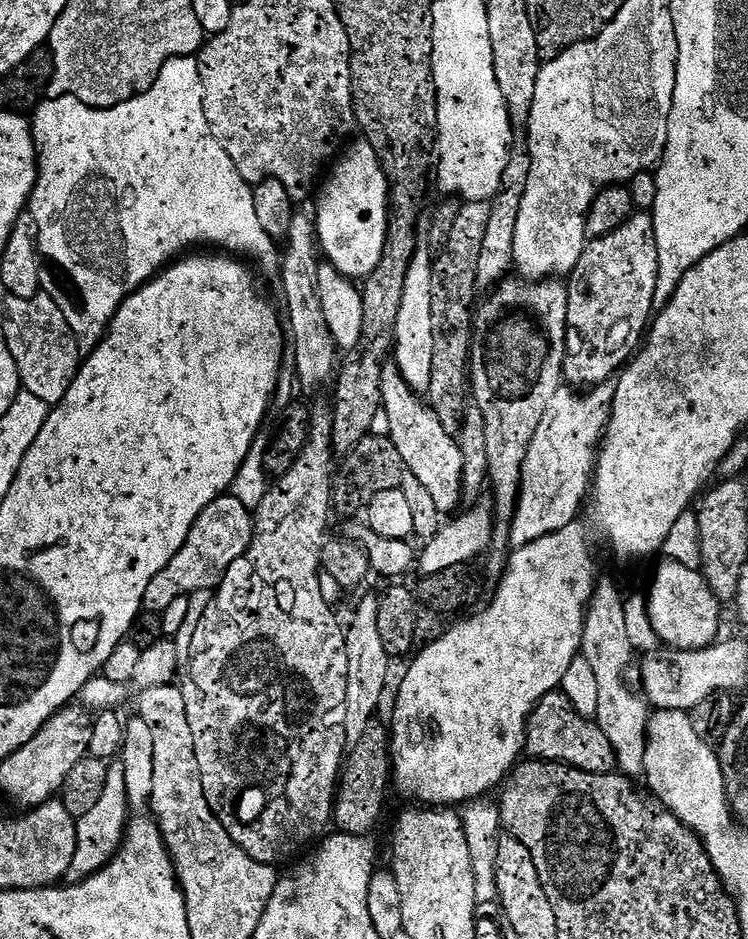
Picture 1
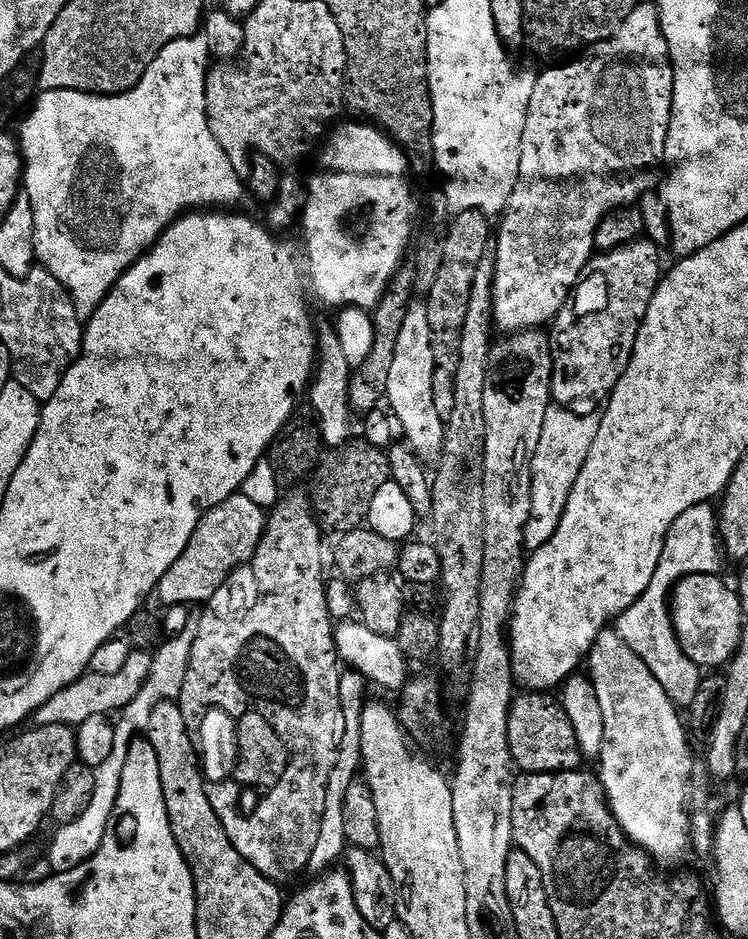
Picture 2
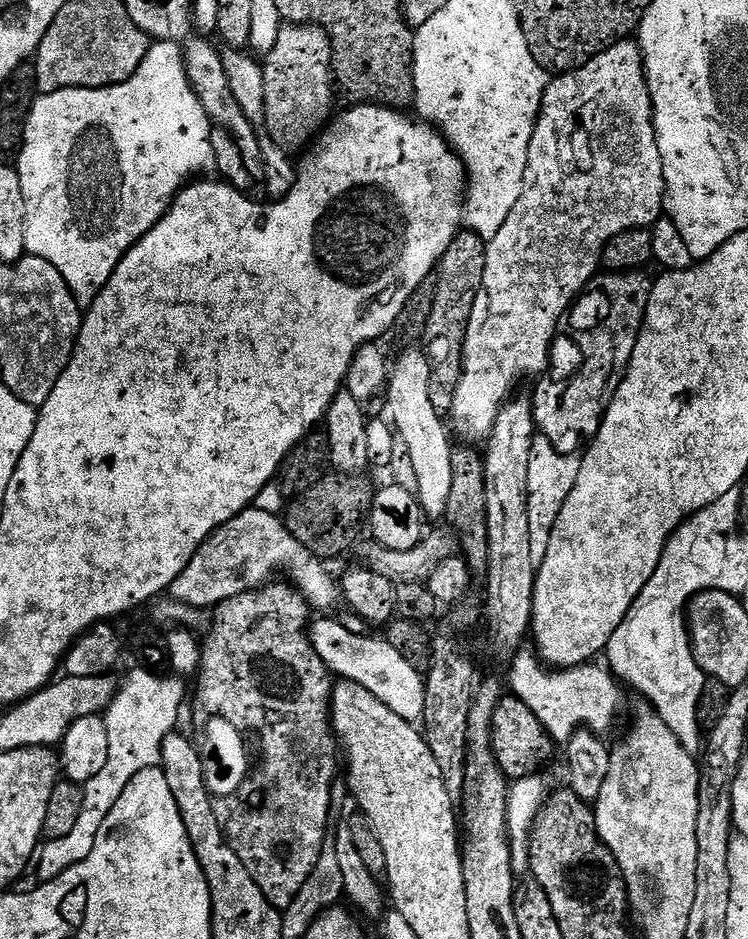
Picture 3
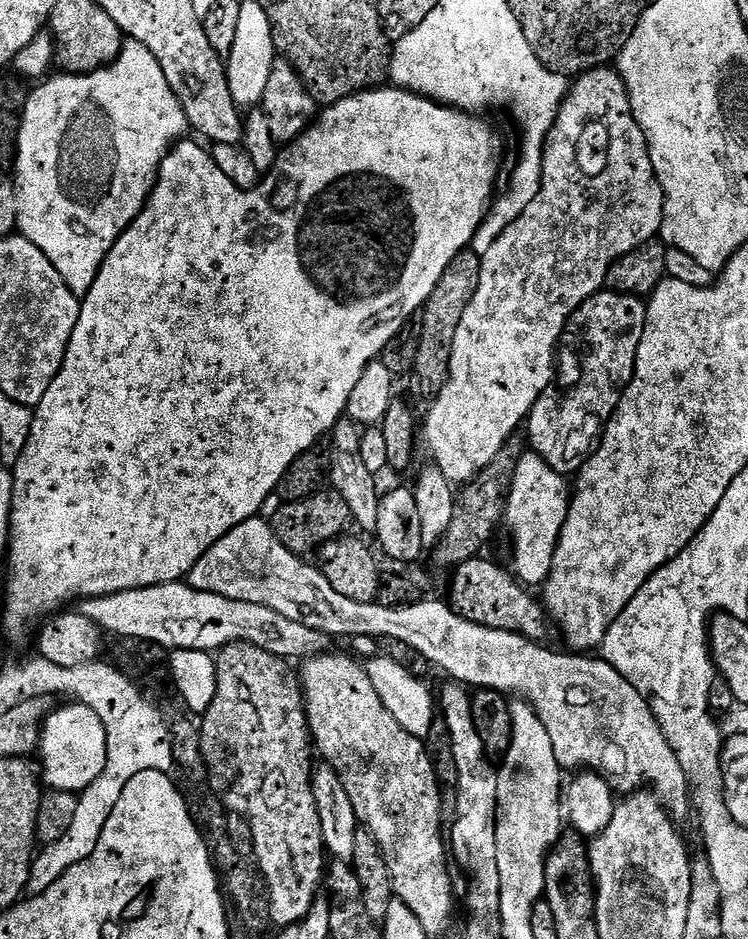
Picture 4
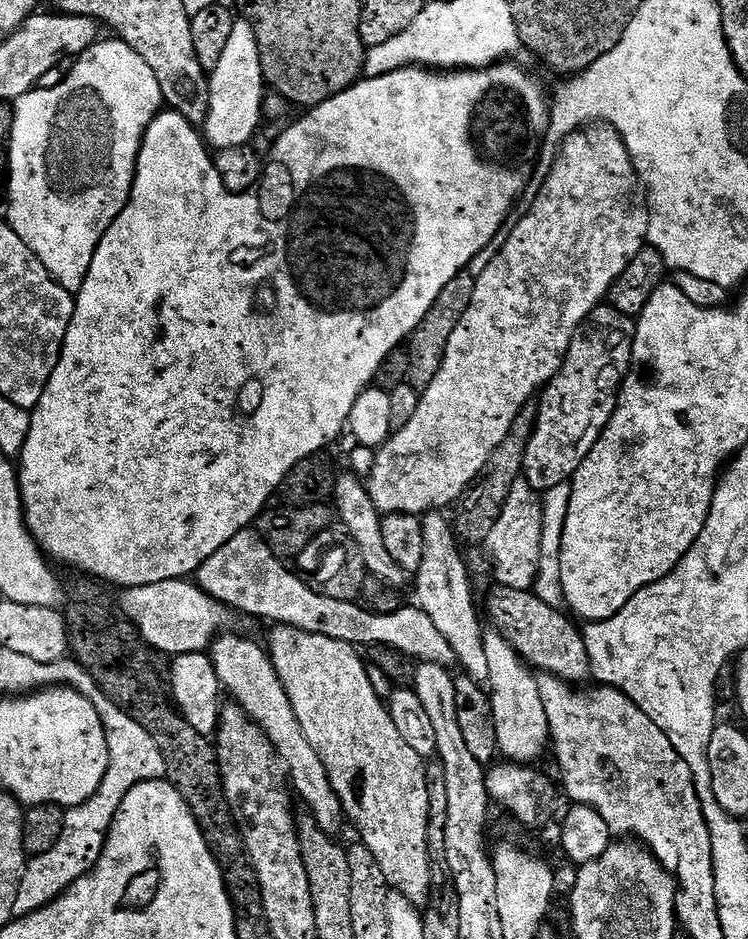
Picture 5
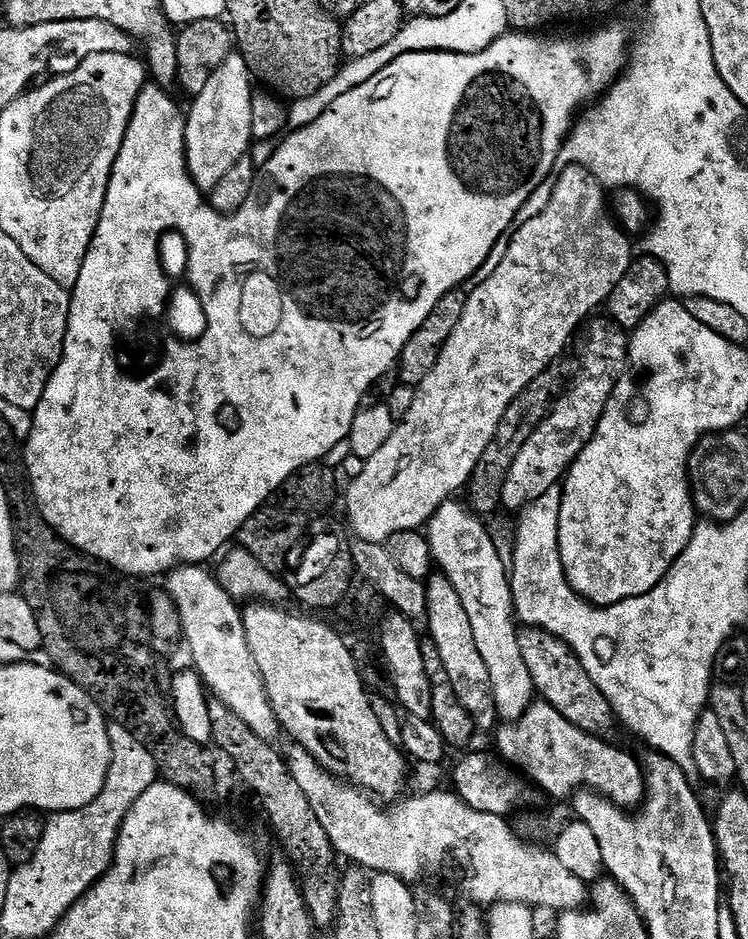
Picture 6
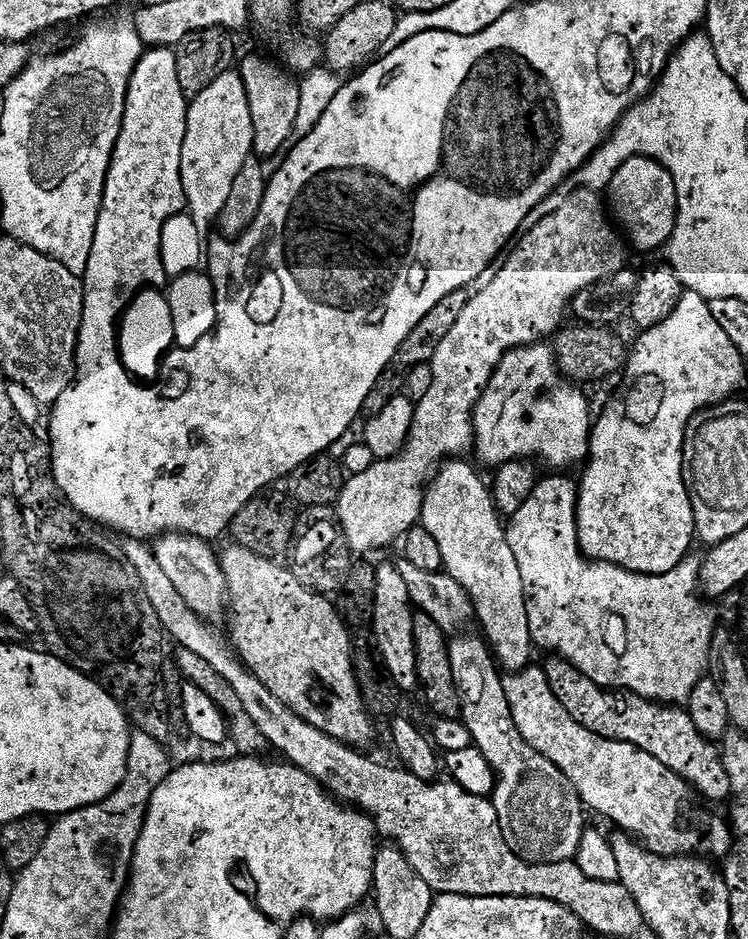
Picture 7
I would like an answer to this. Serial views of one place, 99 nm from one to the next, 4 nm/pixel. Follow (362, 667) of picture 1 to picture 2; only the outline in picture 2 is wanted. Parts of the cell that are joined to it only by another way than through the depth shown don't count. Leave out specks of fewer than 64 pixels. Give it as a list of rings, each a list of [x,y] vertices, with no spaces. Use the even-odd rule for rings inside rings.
[[[351,670],[343,673],[341,678],[341,715],[344,716],[344,726],[342,735],[339,737],[336,768],[331,771],[330,780],[326,787],[325,812],[321,816],[318,842],[315,843],[314,852],[307,867],[309,873],[316,872],[312,874],[324,874],[329,870],[335,869],[341,863],[345,852],[346,841],[342,830],[342,810],[344,809],[346,790],[350,790],[350,786],[357,783],[358,773],[362,768],[360,758],[360,719],[366,703],[364,688],[366,689],[366,681],[363,676]]]

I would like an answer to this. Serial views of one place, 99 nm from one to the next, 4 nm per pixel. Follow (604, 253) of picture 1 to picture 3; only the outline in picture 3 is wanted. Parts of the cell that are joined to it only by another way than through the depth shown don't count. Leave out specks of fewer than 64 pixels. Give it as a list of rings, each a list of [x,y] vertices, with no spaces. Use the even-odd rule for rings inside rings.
[[[634,271],[634,272],[608,272],[608,273],[607,273],[607,274],[597,274],[597,275],[595,275],[595,276],[593,276],[593,278],[592,278],[592,280],[591,280],[591,281],[590,281],[590,283],[588,283],[588,287],[587,287],[587,291],[585,291],[585,292],[584,292],[584,293],[581,293],[581,294],[580,294],[580,296],[578,296],[578,297],[577,297],[577,298],[576,298],[576,300],[575,300],[575,302],[574,302],[574,303],[573,303],[573,306],[572,306],[572,308],[570,308],[570,309],[569,309],[569,312],[568,312],[568,315],[567,315],[567,318],[566,318],[566,325],[567,325],[567,324],[568,324],[568,326],[569,326],[569,328],[570,328],[570,332],[571,332],[571,334],[572,334],[572,338],[573,338],[573,340],[574,340],[574,341],[576,341],[576,342],[586,342],[586,343],[584,343],[584,344],[583,344],[583,346],[582,346],[582,348],[583,348],[583,350],[584,350],[584,351],[586,351],[586,352],[587,352],[587,353],[586,353],[586,354],[585,354],[585,356],[584,356],[584,354],[583,354],[583,352],[582,352],[582,350],[581,350],[581,348],[580,348],[580,346],[579,346],[579,344],[578,344],[578,343],[576,343],[576,342],[574,342],[574,341],[573,341],[573,340],[572,340],[572,339],[571,339],[571,338],[570,338],[570,337],[568,337],[568,336],[563,336],[563,334],[558,334],[558,335],[556,335],[556,336],[554,336],[554,337],[553,337],[553,339],[552,339],[552,344],[551,344],[551,346],[550,346],[550,348],[549,348],[549,349],[548,349],[548,368],[547,368],[547,370],[546,370],[546,372],[545,372],[545,373],[543,373],[543,376],[542,376],[542,377],[541,377],[541,379],[539,379],[539,380],[538,380],[538,381],[537,381],[537,383],[539,383],[539,384],[538,384],[538,386],[537,386],[537,387],[536,387],[536,388],[535,388],[535,390],[534,390],[534,394],[533,394],[533,393],[532,393],[532,401],[533,401],[533,409],[532,409],[532,416],[533,416],[533,423],[534,423],[534,424],[535,424],[535,427],[536,427],[536,428],[537,428],[537,429],[538,429],[538,430],[539,430],[539,431],[540,431],[540,429],[541,429],[541,430],[542,430],[542,432],[541,432],[541,435],[542,435],[542,436],[543,436],[543,437],[544,437],[544,438],[545,438],[545,439],[548,439],[548,440],[549,440],[549,441],[550,441],[550,443],[551,443],[551,445],[552,445],[552,446],[554,446],[554,448],[555,448],[555,449],[556,449],[556,452],[558,452],[558,453],[562,453],[562,454],[564,454],[564,455],[573,455],[573,454],[574,454],[574,453],[575,453],[575,452],[576,452],[576,451],[577,451],[577,450],[576,450],[576,448],[577,448],[577,447],[578,447],[578,446],[579,446],[579,444],[580,444],[580,442],[582,442],[582,444],[588,444],[588,443],[591,443],[591,441],[592,441],[592,438],[593,438],[593,436],[595,436],[595,435],[596,435],[596,432],[597,432],[597,431],[598,431],[598,430],[599,430],[599,429],[600,429],[600,423],[601,423],[601,421],[602,421],[602,420],[603,420],[603,415],[604,415],[604,413],[606,413],[606,412],[607,412],[607,409],[608,409],[608,407],[609,407],[609,405],[610,405],[610,404],[611,404],[611,403],[612,403],[612,399],[613,399],[613,397],[614,397],[614,396],[615,396],[615,394],[616,394],[616,390],[617,390],[617,388],[618,388],[618,386],[619,386],[619,385],[620,385],[620,384],[621,384],[621,382],[622,382],[622,381],[623,381],[623,380],[624,380],[624,376],[625,376],[625,374],[626,374],[626,372],[627,372],[627,371],[628,371],[628,366],[629,366],[629,360],[630,360],[630,358],[631,358],[631,357],[632,357],[632,356],[633,356],[633,352],[634,352],[634,346],[635,346],[635,345],[636,345],[636,340],[637,340],[637,338],[638,338],[638,337],[639,337],[639,336],[640,336],[640,333],[641,333],[641,331],[642,331],[642,329],[643,329],[643,328],[644,328],[644,315],[645,315],[645,314],[646,314],[646,310],[647,310],[647,309],[648,309],[648,293],[649,293],[649,291],[650,291],[650,280],[647,280],[647,278],[646,278],[646,277],[644,277],[644,274],[641,274],[641,273],[640,273],[640,272],[639,272],[639,271]],[[570,378],[571,378],[571,380],[570,380],[570,382],[569,382],[569,383],[568,383],[568,384],[567,384],[567,386],[566,386],[566,390],[565,390],[565,392],[562,392],[562,393],[560,393],[560,394],[559,394],[559,396],[558,396],[558,401],[556,401],[556,396],[557,396],[557,394],[558,394],[558,392],[559,392],[559,390],[560,390],[560,388],[561,388],[561,387],[562,387],[562,386],[563,386],[563,385],[564,385],[564,384],[565,384],[565,383],[566,383],[566,382],[567,382],[567,381],[568,381],[568,380],[569,380],[569,379],[570,379]]]

